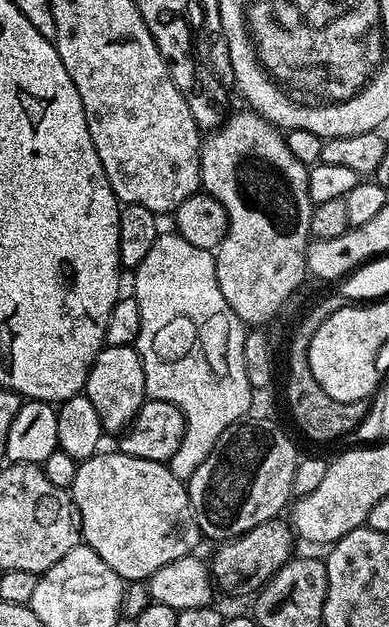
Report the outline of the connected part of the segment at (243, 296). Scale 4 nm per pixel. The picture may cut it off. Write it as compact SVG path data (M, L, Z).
M247 112L248 114L236 114L227 119L220 129L211 135L212 138L203 143L200 148L200 184L201 187L209 194L219 200L226 208L228 213L228 231L222 240L222 244L217 246L214 251L216 260L216 275L218 276L218 288L222 288L222 296L226 296L226 304L228 309L234 311L241 322L252 328L260 328L263 322L268 322L284 305L288 302L288 297L303 284L306 279L306 271L308 268L308 259L306 257L310 245L310 237L308 235L308 225L312 209L314 207L311 199L308 198L308 171L309 167L300 163L294 158L294 154L290 152L285 142L285 135L281 133L272 123L261 117L255 112Z

